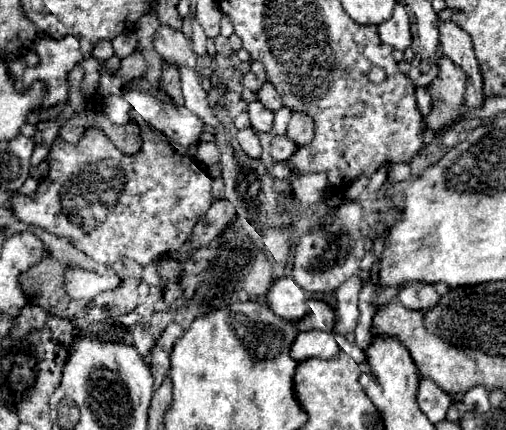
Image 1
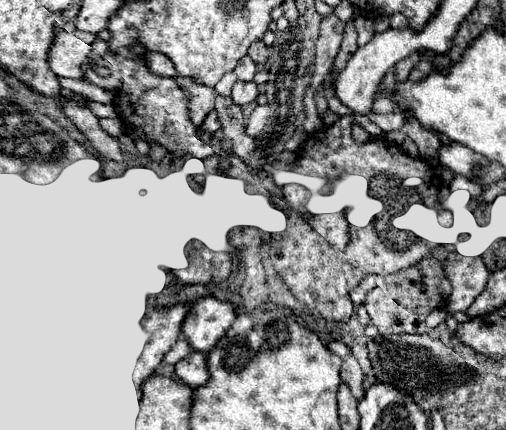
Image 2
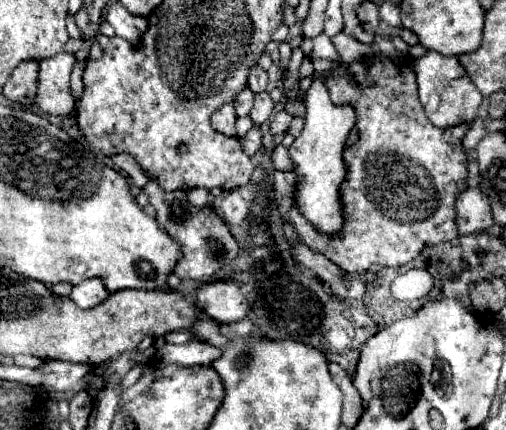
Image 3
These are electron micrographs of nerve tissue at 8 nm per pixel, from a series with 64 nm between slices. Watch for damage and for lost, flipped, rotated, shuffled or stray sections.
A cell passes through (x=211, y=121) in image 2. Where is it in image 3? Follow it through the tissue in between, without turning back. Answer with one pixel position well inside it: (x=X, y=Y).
(x=253, y=140)

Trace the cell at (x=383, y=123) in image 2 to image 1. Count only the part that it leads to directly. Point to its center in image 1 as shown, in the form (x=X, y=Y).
(x=116, y=109)

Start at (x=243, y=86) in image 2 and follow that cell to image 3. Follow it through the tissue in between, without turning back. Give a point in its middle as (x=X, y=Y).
(x=263, y=108)

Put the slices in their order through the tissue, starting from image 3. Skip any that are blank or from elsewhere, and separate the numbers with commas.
3, 1, 2

